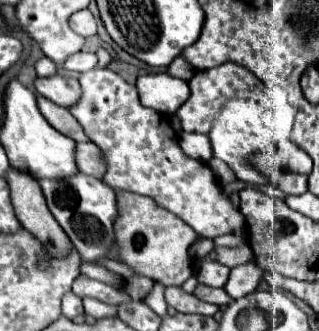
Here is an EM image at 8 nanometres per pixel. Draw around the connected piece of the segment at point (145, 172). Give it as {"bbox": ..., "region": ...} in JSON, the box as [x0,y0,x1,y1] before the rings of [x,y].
{"bbox":[69,67,245,239],"region":[[[101,67],[81,73],[79,85],[83,91],[81,99],[69,111],[81,123],[89,141],[101,149],[107,165],[103,181],[109,187],[151,197],[159,207],[191,225],[199,237],[213,239],[245,225],[245,217],[221,191],[211,167],[203,161],[189,159],[181,151],[169,117],[143,107],[135,85],[129,85],[111,69]]]}

